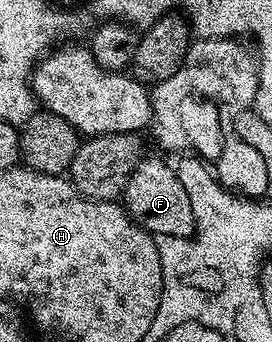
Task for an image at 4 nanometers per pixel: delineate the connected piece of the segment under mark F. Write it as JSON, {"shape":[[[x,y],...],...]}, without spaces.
{"shape":[[[144,157],[138,161],[123,188],[123,206],[134,223],[143,220],[142,230],[154,236],[176,234],[185,236],[194,229],[193,205],[181,184],[174,167],[159,158]]]}

